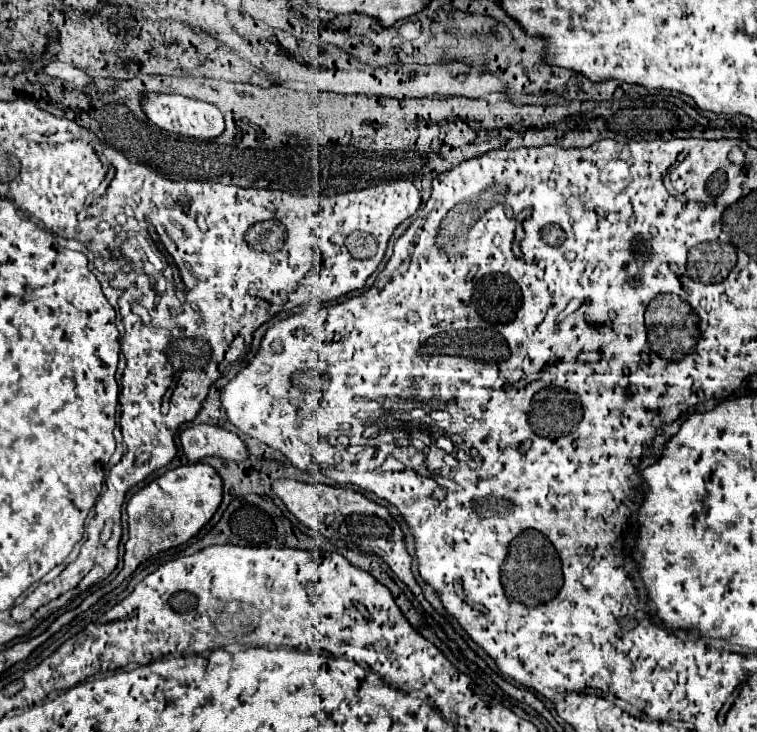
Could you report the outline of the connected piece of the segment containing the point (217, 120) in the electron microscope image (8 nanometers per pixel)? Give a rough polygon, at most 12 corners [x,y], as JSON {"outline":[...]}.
{"outline":[[148,94],[142,110],[158,128],[210,140],[222,112],[176,94]]}

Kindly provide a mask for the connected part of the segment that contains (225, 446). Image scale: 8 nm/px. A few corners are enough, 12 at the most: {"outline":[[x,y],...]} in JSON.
{"outline":[[218,426],[180,436],[190,462],[204,456],[246,460],[246,444]]}

